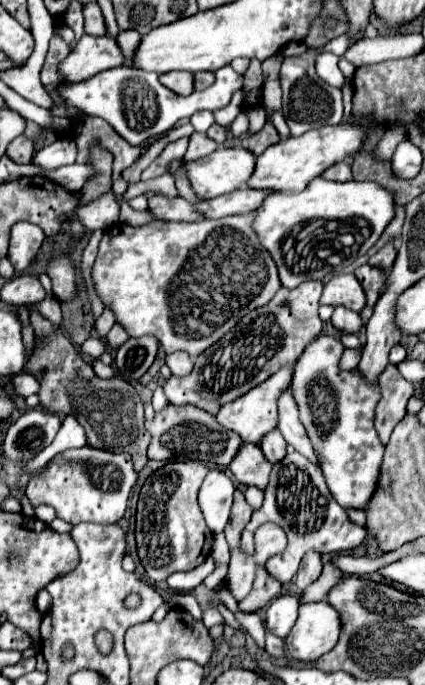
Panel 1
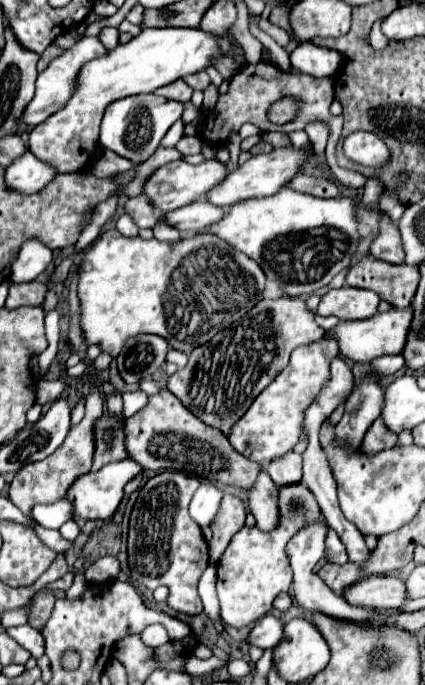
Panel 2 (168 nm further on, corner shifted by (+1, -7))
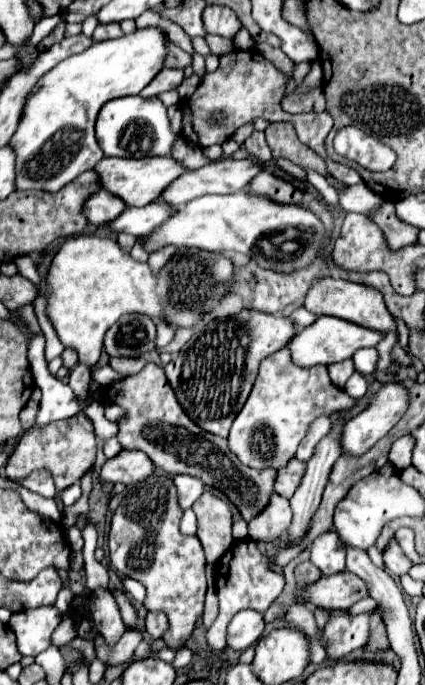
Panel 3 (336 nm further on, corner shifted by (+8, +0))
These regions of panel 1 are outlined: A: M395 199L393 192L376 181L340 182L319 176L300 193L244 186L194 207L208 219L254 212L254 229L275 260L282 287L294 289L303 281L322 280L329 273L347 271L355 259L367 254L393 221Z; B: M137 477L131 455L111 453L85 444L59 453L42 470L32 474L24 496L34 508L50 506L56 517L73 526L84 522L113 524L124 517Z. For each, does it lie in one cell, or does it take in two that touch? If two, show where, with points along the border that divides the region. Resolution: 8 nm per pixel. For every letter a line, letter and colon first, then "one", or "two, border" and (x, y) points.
A: two, border (275, 192), (264, 202), (253, 211)
B: one

